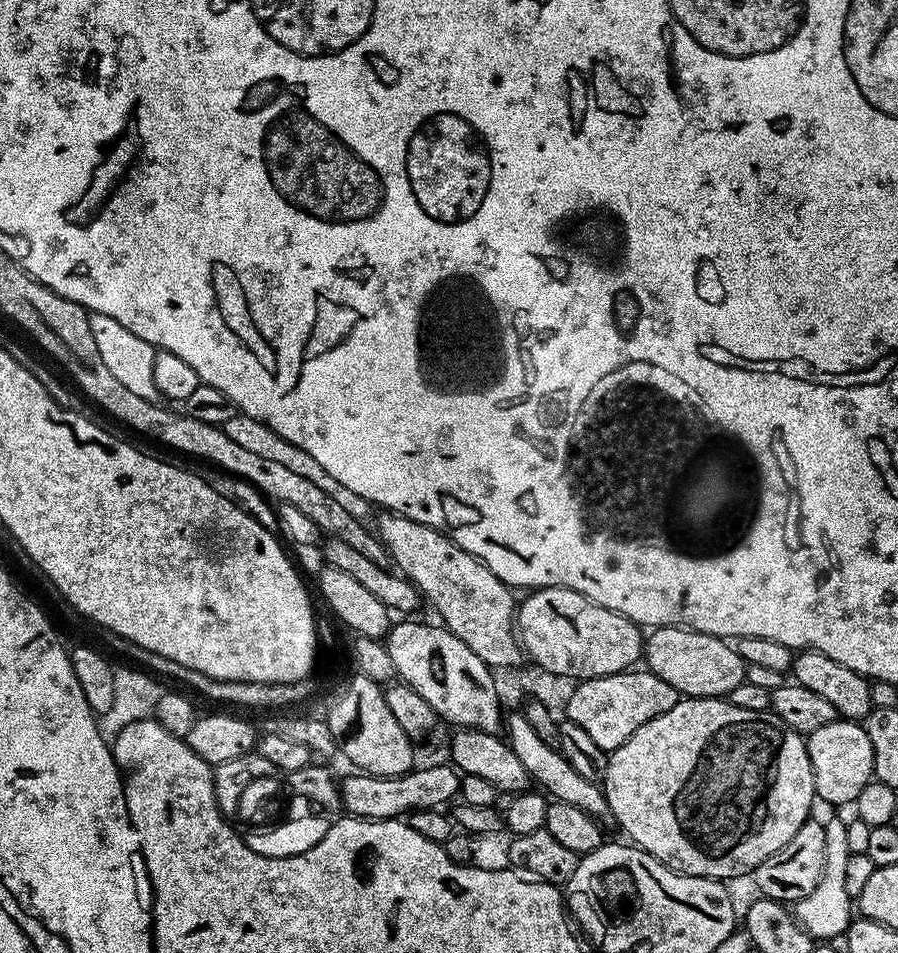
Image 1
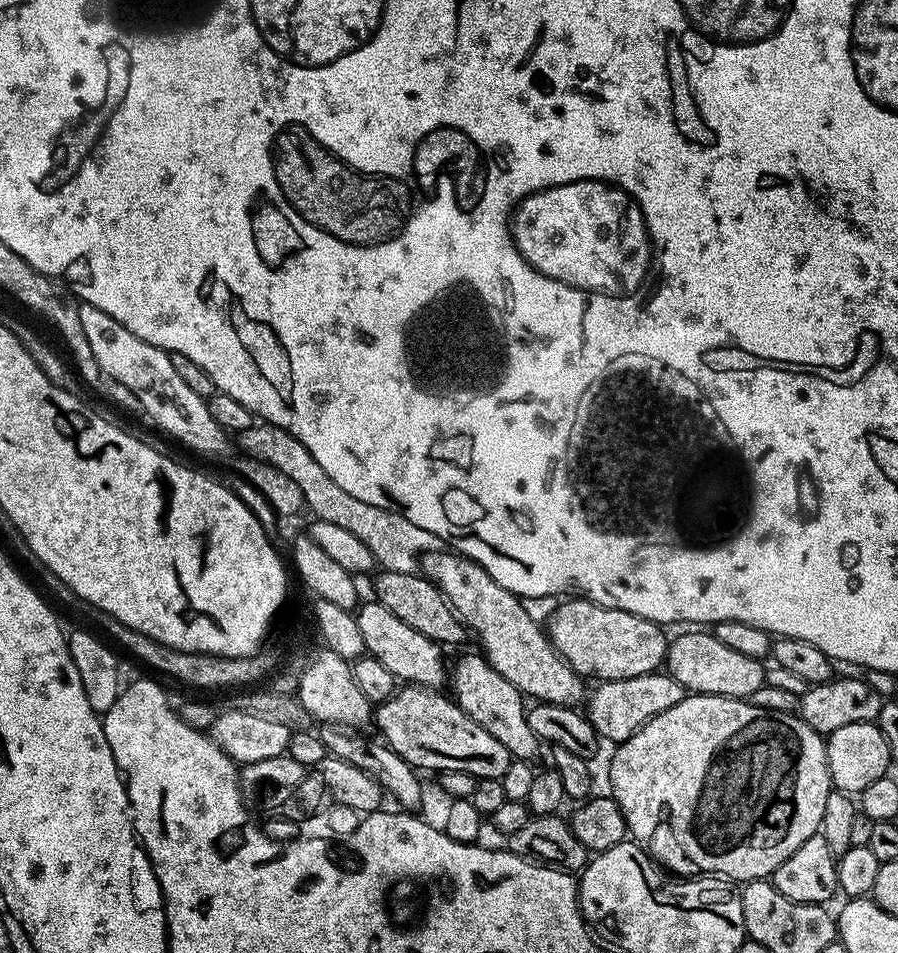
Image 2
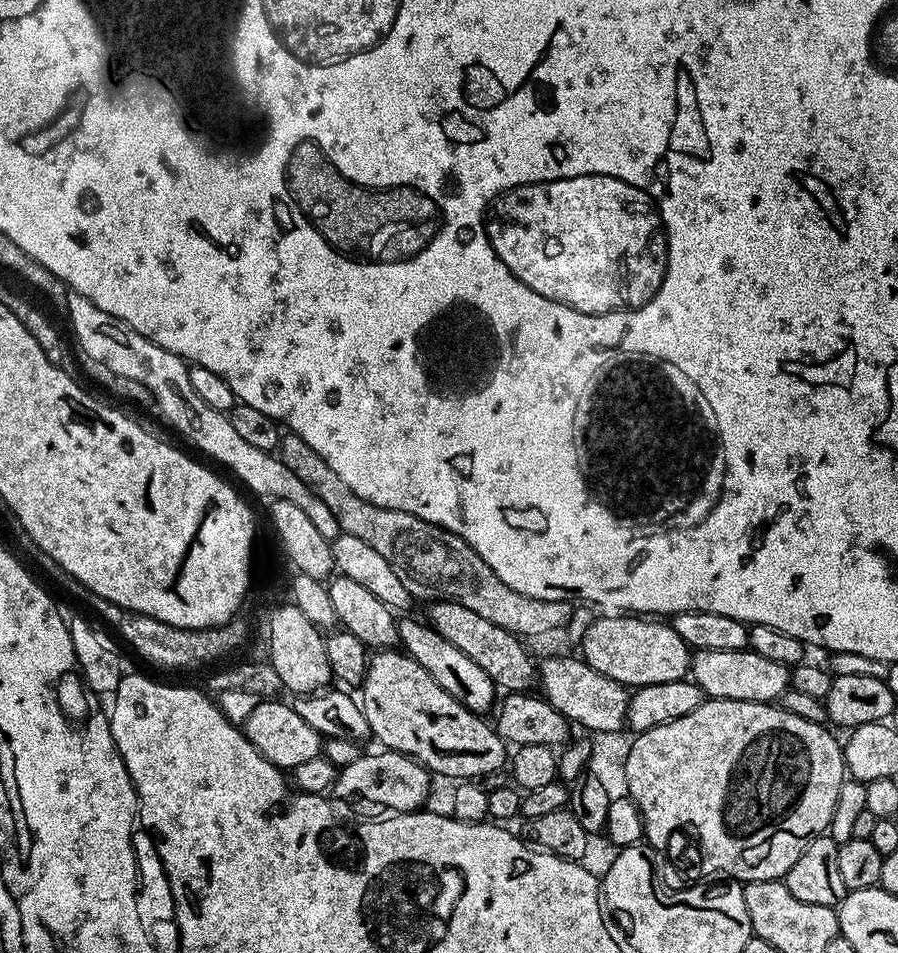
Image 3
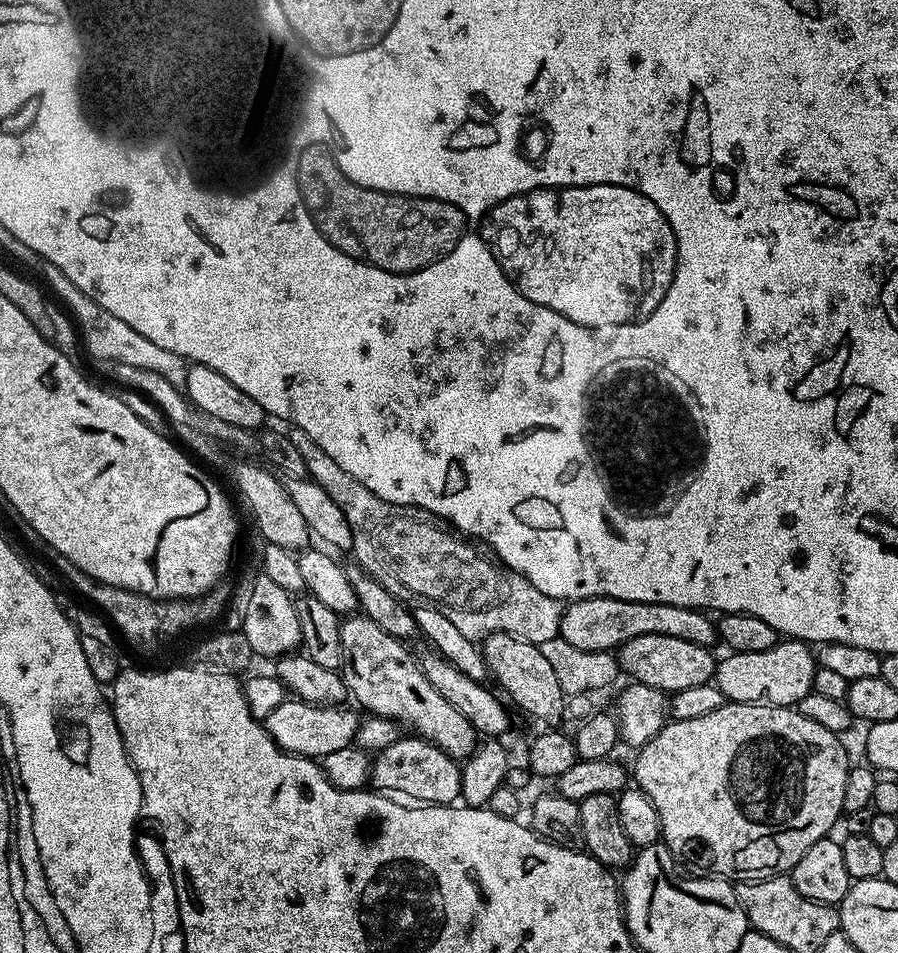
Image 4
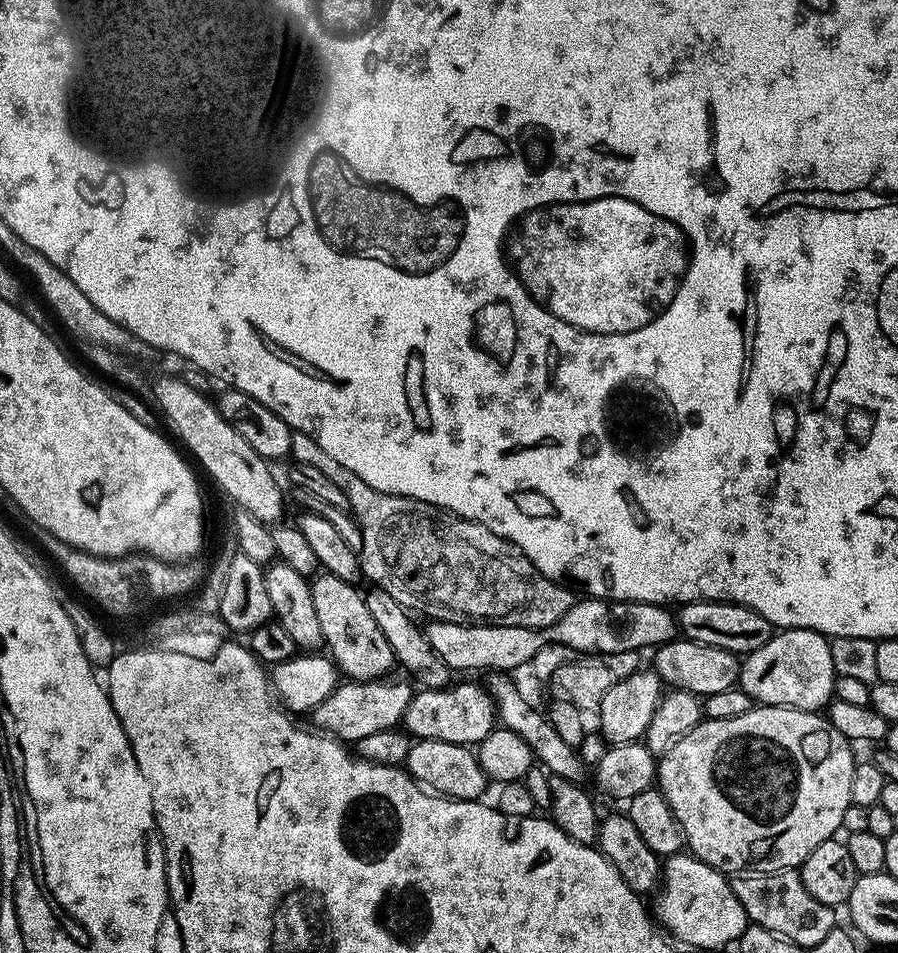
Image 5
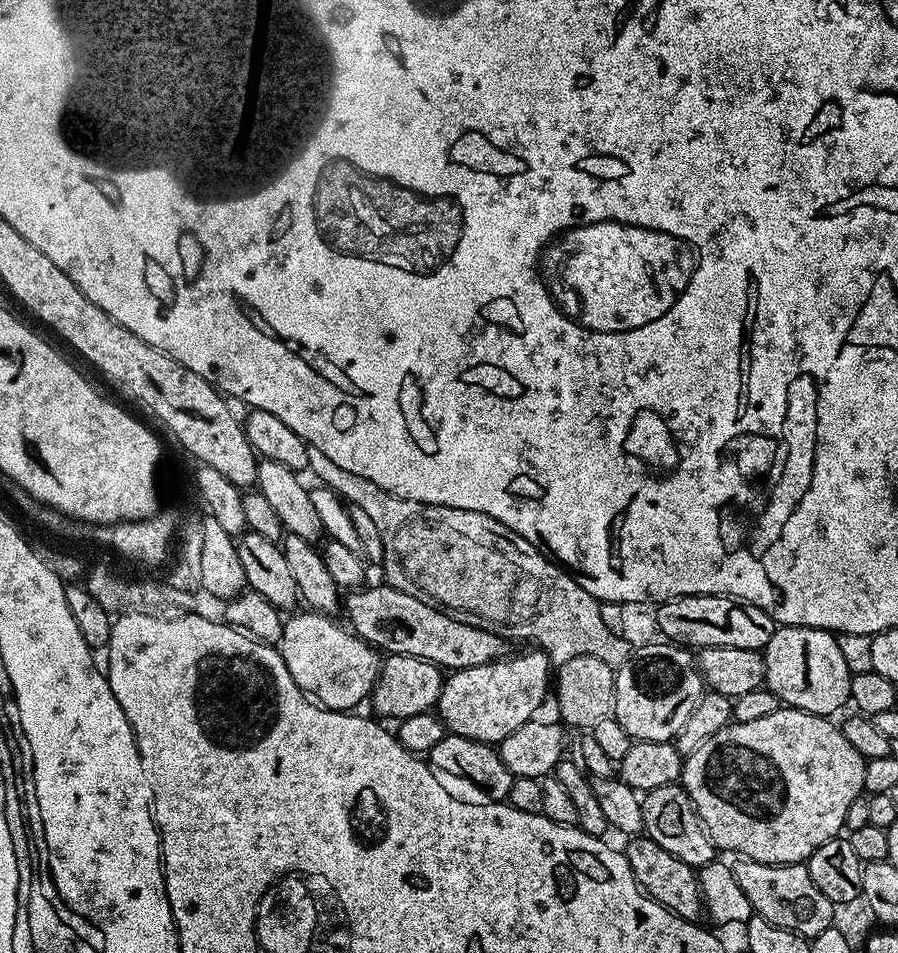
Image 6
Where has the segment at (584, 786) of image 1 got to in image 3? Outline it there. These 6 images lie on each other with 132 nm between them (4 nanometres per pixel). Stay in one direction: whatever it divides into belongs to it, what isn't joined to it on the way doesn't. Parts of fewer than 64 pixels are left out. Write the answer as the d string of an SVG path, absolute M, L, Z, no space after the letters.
M401 619L397 623L399 647L412 656L414 662L418 662L418 666L422 666L422 670L426 670L426 674L430 674L430 678L434 678L434 682L438 682L438 686L442 686L442 690L446 690L446 694L450 694L457 702L477 714L491 713L498 700L498 687L490 674L486 674L477 662L462 654L458 646L450 646L450 642L439 636L431 624L420 620Z

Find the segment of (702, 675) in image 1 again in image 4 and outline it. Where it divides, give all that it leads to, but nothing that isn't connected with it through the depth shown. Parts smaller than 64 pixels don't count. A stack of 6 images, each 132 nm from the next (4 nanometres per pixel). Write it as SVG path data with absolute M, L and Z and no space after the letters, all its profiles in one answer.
M781 639L770 650L758 650L758 654L732 652L716 666L714 683L722 690L725 701L734 704L773 704L776 708L799 705L802 698L812 691L812 683L818 667L813 649L805 641Z

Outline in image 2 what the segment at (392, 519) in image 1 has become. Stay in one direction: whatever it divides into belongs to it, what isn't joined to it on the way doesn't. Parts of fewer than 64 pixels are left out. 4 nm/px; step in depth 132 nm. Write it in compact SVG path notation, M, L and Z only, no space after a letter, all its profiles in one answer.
M437 550L424 554L422 558L423 575L440 589L465 629L471 635L473 632L480 639L480 644L484 647L482 655L488 664L494 666L494 670L498 670L498 674L502 674L502 678L506 678L506 682L510 682L510 686L517 688L526 698L532 699L533 696L533 701L541 704L561 704L567 708L583 705L586 700L585 681L556 651L556 647L549 640L547 631L542 625L534 622L534 618L530 618L525 601L515 596L510 590L506 590L506 586L498 586L498 582L494 582L494 578L486 574L482 565L475 564L473 560L469 560L467 556L461 556L455 550L444 551Z

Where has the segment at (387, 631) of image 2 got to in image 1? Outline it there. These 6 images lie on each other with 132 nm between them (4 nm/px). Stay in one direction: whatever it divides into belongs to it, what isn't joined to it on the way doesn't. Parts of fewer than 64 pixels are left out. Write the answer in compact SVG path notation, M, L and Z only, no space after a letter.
M404 618L401 622L393 623L389 628L386 637L388 645L388 653L390 659L394 662L394 670L396 676L403 683L408 684L418 694L422 694L422 698L426 698L426 702L430 702L430 706L436 711L437 717L441 721L449 720L450 723L456 724L457 729L477 728L479 732L499 733L502 728L502 703L498 698L498 694L494 692L494 684L491 682L492 669L488 667L486 662L482 662L482 658L478 658L478 654L474 654L474 650L470 650L470 646L466 646L466 642L462 642L462 638L458 638L449 628L436 624L419 624L418 621L412 620L416 618Z

